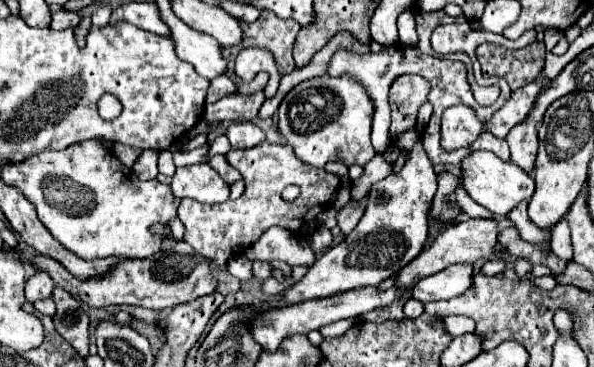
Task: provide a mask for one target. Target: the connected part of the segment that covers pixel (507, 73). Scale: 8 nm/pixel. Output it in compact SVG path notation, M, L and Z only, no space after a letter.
M532 42L520 50L506 50L498 44L482 44L476 50L484 76L500 76L510 88L522 88L538 78L544 68L544 42Z

